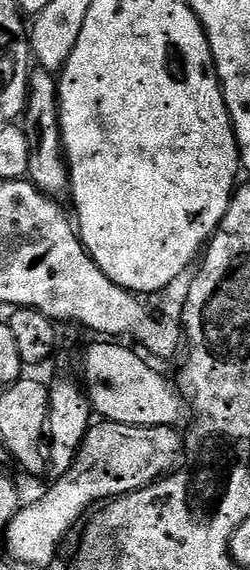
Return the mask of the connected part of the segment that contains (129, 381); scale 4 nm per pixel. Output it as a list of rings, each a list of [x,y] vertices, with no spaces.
[[[99,340],[99,345],[90,345],[86,349],[86,354],[82,357],[82,377],[81,384],[84,386],[86,398],[90,401],[91,410],[101,420],[115,421],[125,425],[168,425],[171,427],[181,426],[181,421],[185,422],[188,417],[188,406],[182,399],[182,394],[178,392],[175,382],[166,377],[161,377],[148,362],[141,352],[133,353],[130,349],[125,349],[125,344],[111,343],[109,340]]]

